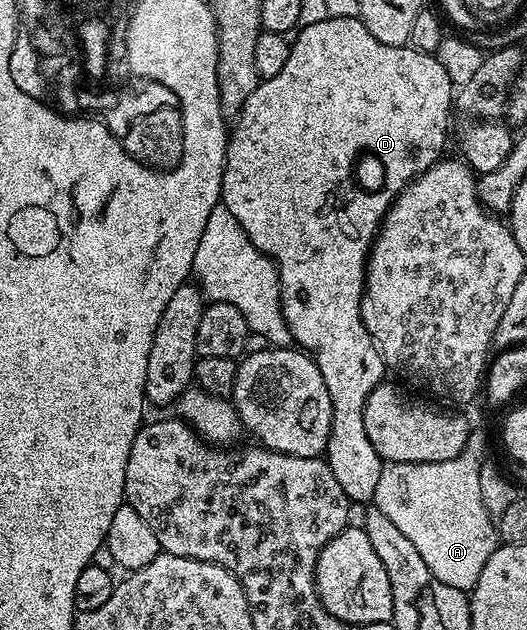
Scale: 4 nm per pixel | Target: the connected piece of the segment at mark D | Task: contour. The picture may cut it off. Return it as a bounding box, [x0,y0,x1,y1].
[220,16,455,505]

